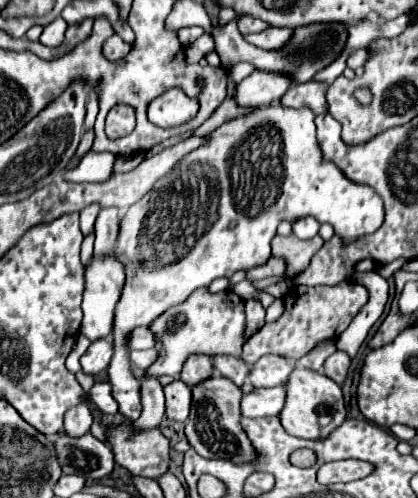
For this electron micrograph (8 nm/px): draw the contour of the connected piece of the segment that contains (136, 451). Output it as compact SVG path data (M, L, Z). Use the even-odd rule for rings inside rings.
M132 424L124 430L106 430L114 458L120 466L130 470L134 476L158 480L168 472L168 440L160 430L148 430L148 434L132 434Z

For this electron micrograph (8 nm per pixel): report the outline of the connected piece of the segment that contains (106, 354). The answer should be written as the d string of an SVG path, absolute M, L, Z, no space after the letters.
M96 340L90 344L86 354L80 358L82 370L86 374L98 374L108 368L110 358L112 358L112 344L106 340Z

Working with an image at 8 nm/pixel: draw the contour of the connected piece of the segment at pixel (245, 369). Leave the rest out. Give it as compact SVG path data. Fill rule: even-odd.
M214 356L212 362L216 366L216 374L232 380L238 386L242 386L246 382L250 366L244 360L236 358L236 356Z

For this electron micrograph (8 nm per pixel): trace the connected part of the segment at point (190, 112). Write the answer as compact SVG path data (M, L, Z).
M168 90L156 98L148 108L148 118L162 128L178 126L190 120L198 110L198 102L188 98L182 90Z

